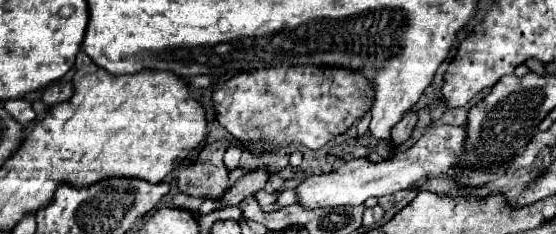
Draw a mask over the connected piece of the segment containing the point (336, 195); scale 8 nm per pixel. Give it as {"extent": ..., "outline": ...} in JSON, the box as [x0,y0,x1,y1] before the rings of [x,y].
{"extent":[295,125,465,209],"outline":[[[439,125],[427,129],[427,133],[407,151],[399,151],[389,159],[373,163],[369,159],[351,159],[343,163],[339,169],[331,173],[315,173],[309,175],[295,191],[299,195],[299,203],[307,209],[315,207],[337,207],[337,205],[361,205],[367,197],[383,197],[393,195],[397,191],[409,189],[421,179],[427,179],[435,173],[449,173],[457,169],[461,155],[465,151],[465,127],[455,125]]]}

